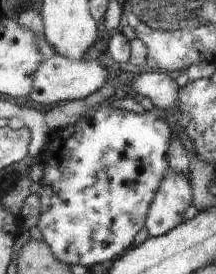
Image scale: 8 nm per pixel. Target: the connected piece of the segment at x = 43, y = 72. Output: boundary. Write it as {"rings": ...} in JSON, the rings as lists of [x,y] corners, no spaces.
{"rings":[[[55,55],[43,62],[35,74],[35,90],[30,98],[45,110],[64,102],[82,100],[97,92],[110,79],[103,60],[75,60],[63,55]]]}

